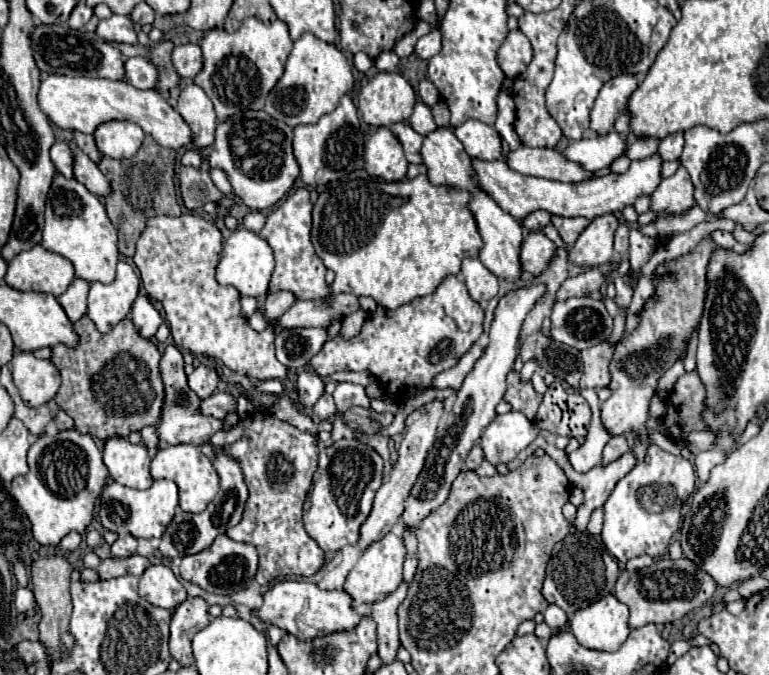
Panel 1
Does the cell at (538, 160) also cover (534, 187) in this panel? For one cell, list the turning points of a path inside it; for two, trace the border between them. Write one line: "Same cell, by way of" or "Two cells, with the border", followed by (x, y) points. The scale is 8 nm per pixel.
Two cells, with the border (505, 158), (510, 168), (520, 172), (520, 174), (565, 183), (576, 183), (591, 179)

